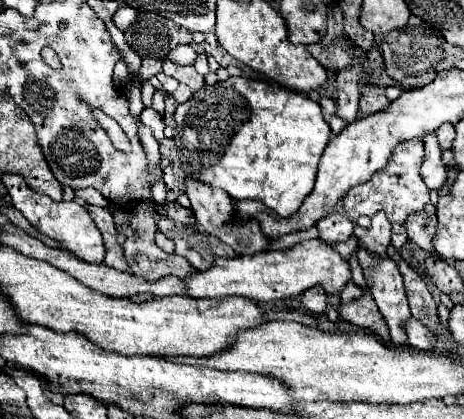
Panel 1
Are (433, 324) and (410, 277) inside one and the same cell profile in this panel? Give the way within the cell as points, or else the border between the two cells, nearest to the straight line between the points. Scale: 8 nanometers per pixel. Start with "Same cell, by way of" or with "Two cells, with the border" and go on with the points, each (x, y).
Same cell, by way of (426, 296), (407, 283)

